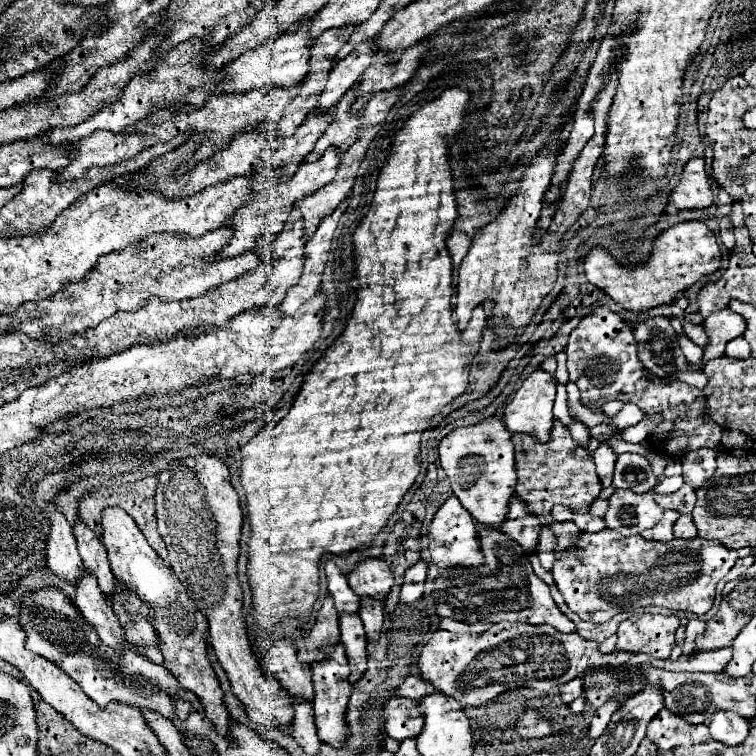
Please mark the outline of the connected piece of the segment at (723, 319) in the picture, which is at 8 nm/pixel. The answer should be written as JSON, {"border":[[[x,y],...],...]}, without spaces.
{"border":[[[725,308],[725,310],[719,310],[711,316],[707,316],[703,320],[703,330],[707,334],[707,346],[703,348],[703,360],[701,364],[687,364],[687,370],[693,370],[693,372],[701,372],[703,366],[717,358],[717,356],[723,356],[725,352],[725,344],[737,336],[743,334],[745,330],[745,320],[735,314],[733,310]]]}

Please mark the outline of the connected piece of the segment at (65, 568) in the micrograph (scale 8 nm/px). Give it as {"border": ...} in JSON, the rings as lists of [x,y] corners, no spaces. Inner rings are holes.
{"border":[[[51,502],[45,504],[45,512],[49,514],[49,522],[51,522],[51,532],[47,538],[47,566],[59,578],[65,578],[75,584],[83,562],[75,546],[71,524],[61,512],[57,512],[55,504]]]}

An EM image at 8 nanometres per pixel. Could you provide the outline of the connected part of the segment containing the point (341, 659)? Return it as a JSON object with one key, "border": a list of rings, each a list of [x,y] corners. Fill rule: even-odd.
{"border":[[[335,644],[333,652],[329,654],[327,660],[321,662],[313,662],[311,664],[311,672],[313,672],[313,686],[315,686],[315,696],[313,696],[313,712],[315,712],[315,726],[317,726],[317,734],[323,742],[339,748],[343,746],[345,734],[347,734],[347,726],[345,726],[345,708],[347,708],[347,700],[351,694],[351,684],[349,684],[349,666],[347,666],[347,658],[345,658],[345,650],[343,646]]]}

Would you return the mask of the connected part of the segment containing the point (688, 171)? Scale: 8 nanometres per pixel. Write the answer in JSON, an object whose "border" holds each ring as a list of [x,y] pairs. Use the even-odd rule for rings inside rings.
{"border":[[[691,158],[681,172],[679,184],[673,188],[667,202],[667,212],[675,214],[683,208],[707,208],[713,204],[713,192],[709,186],[709,176],[705,172],[703,158]]]}

